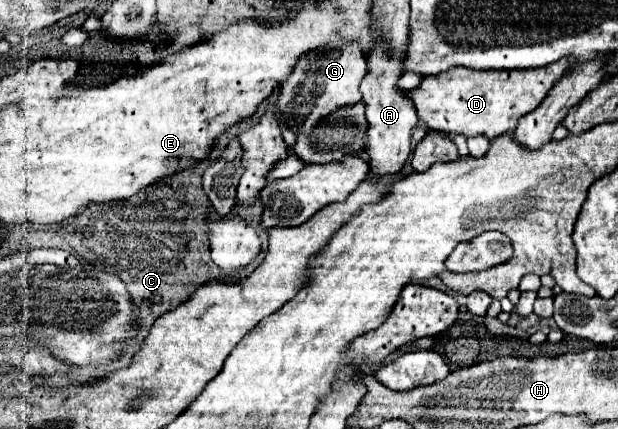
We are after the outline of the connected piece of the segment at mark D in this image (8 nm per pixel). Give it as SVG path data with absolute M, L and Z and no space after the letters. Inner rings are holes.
M560 59L558 63L540 69L476 71L468 67L452 67L444 73L426 77L420 87L408 93L408 97L428 131L442 131L448 135L462 133L466 137L486 135L488 139L494 139L514 131L520 117L534 111L542 103L550 87L566 73L568 67L570 59Z

